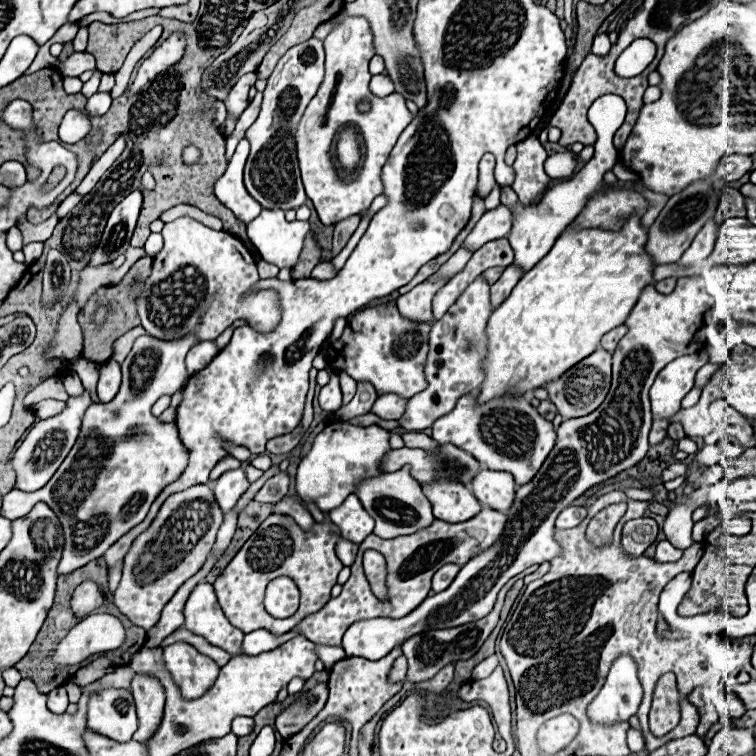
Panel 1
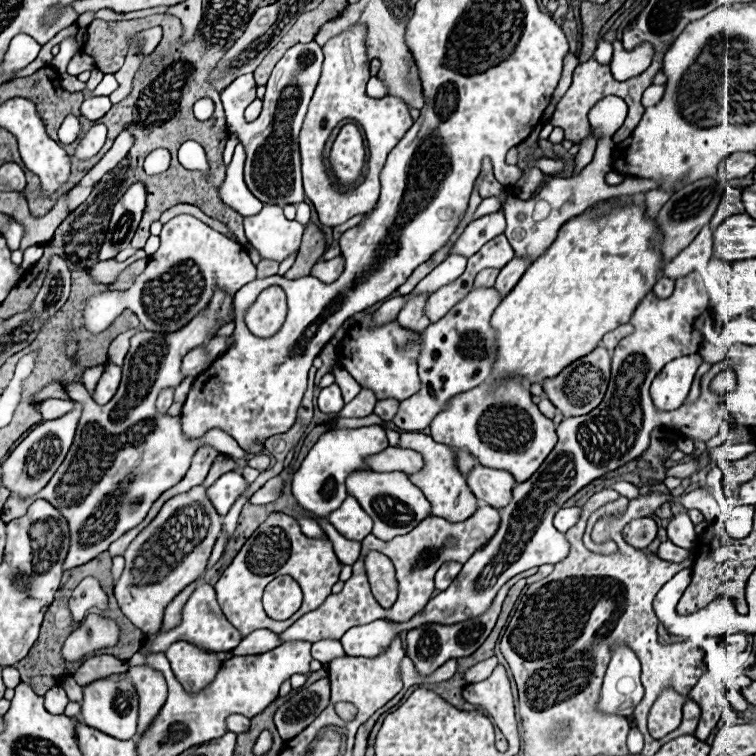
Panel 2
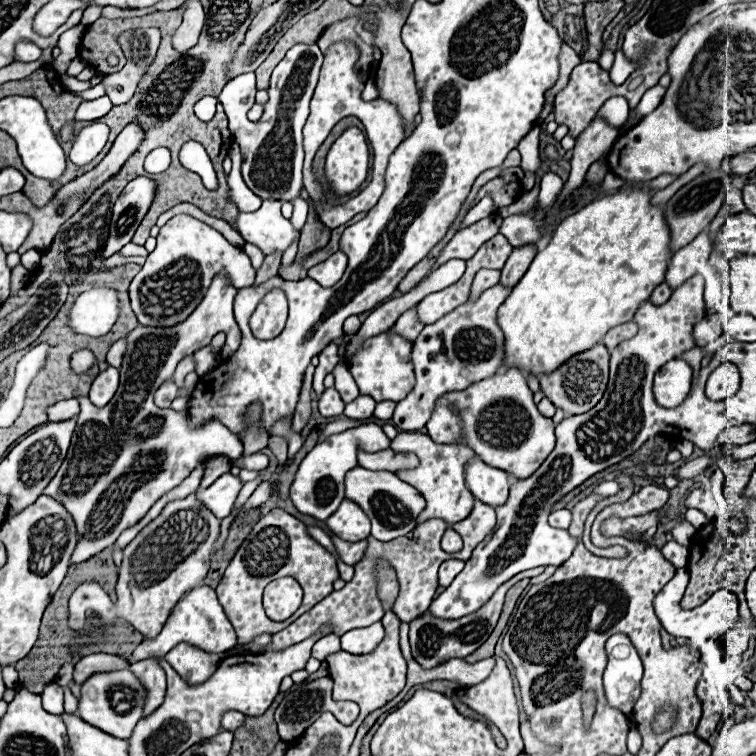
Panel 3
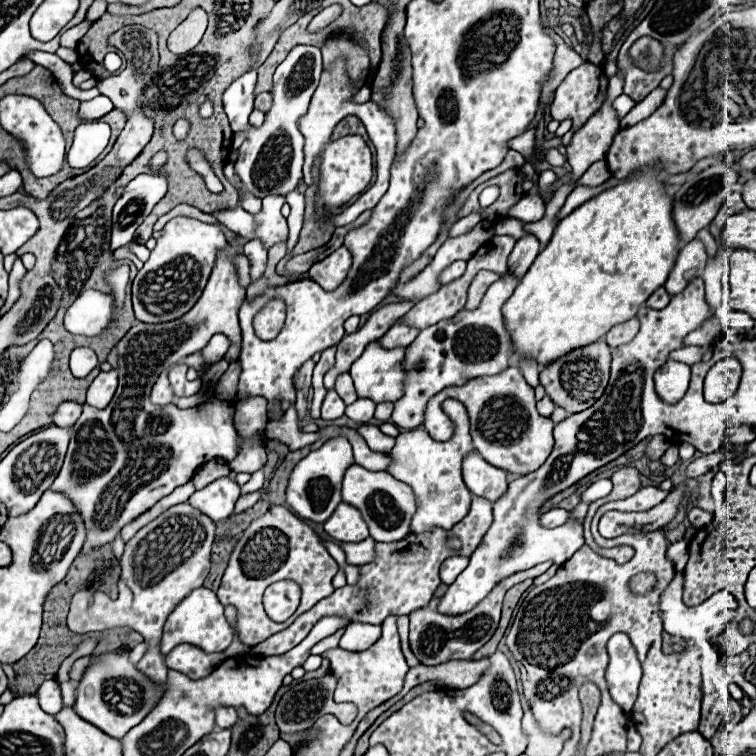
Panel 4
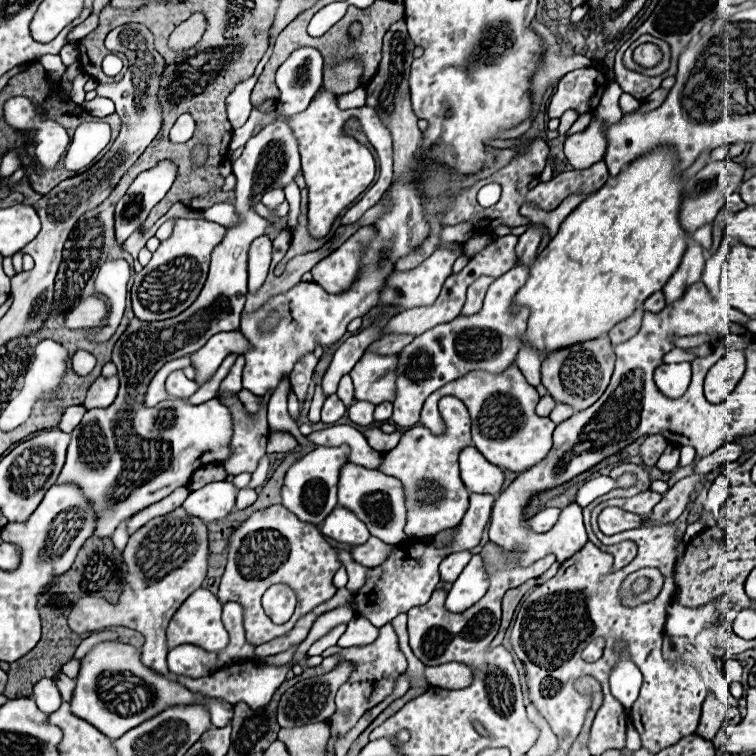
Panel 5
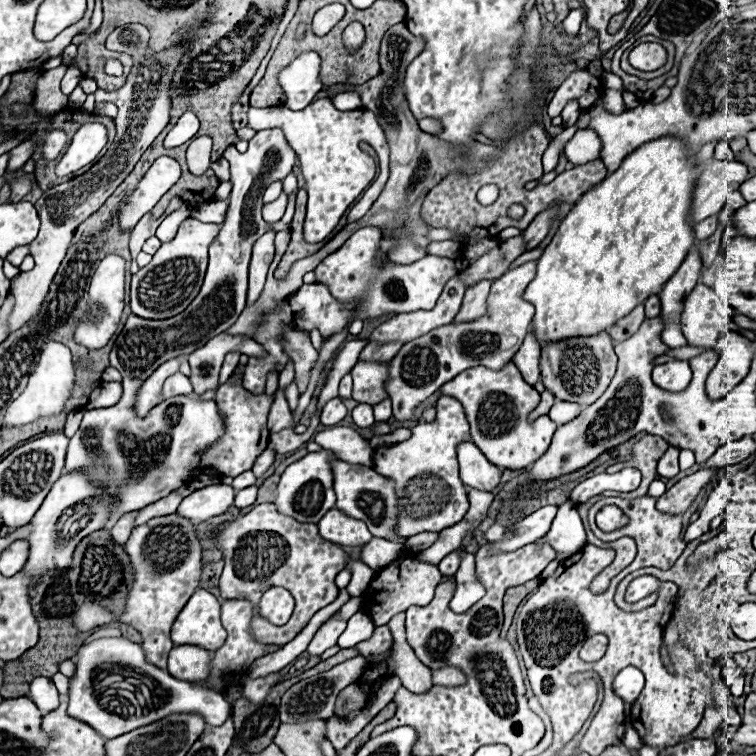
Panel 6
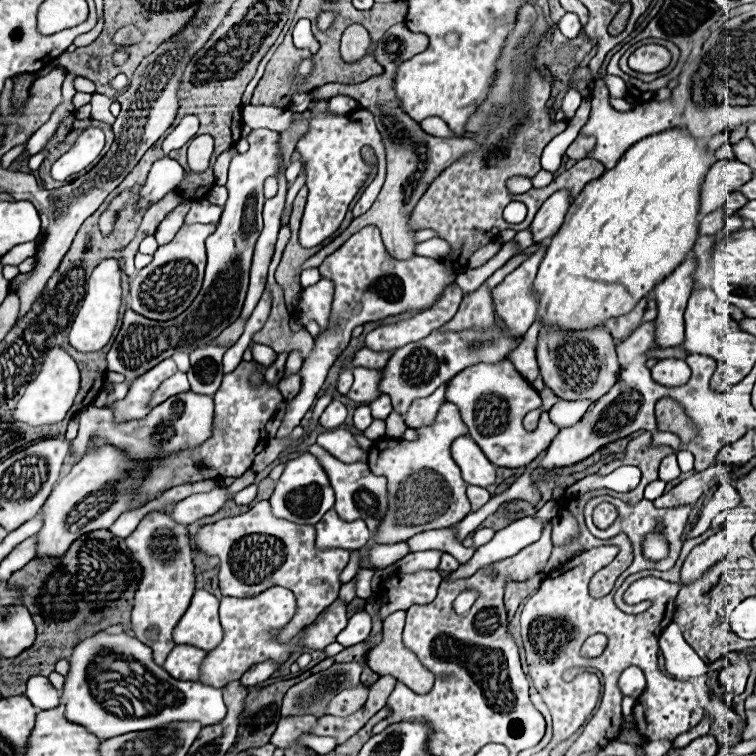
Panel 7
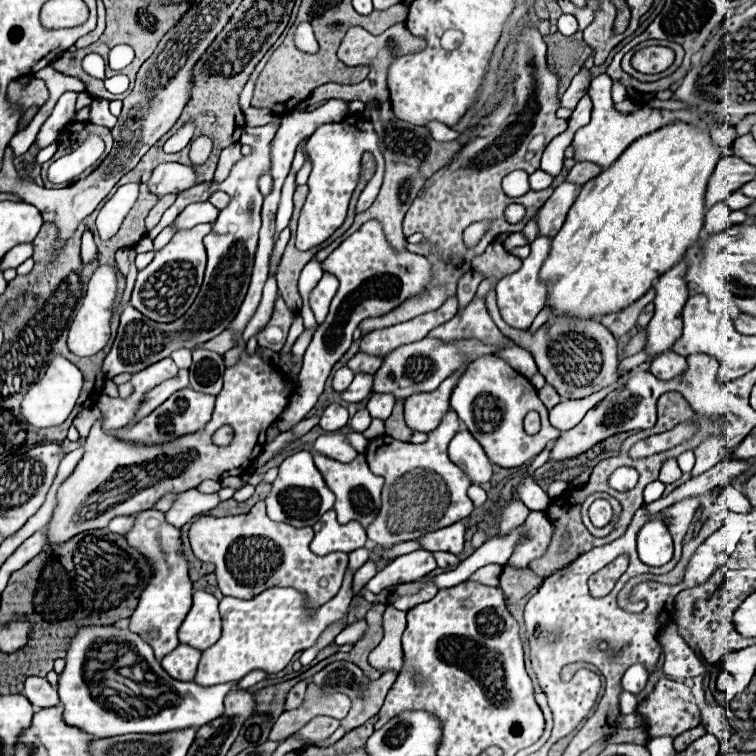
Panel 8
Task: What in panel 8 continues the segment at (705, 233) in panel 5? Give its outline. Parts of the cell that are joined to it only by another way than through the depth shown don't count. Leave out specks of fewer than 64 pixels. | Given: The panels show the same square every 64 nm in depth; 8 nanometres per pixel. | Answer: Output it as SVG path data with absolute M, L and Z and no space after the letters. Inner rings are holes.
M718 202L714 204L704 218L704 232L722 232L728 226L728 216L730 216L730 208L726 202Z

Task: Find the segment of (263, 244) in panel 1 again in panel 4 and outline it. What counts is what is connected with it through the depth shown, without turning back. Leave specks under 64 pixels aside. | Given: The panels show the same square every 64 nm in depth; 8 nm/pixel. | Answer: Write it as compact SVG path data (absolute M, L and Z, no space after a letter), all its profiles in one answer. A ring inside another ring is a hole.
M270 194L262 198L262 212L260 214L248 214L240 206L216 210L212 216L222 222L226 228L230 228L236 234L248 236L250 240L260 238L264 244L274 246L288 238L288 226L286 218L280 214L280 202L286 202L284 196Z

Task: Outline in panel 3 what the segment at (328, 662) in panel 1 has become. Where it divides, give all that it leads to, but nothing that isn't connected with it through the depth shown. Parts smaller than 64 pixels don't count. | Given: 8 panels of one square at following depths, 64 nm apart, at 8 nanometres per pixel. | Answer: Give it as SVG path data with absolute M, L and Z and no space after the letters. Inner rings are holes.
M332 634L332 636L324 636L322 640L318 640L312 648L312 656L318 660L326 660L328 654L338 652L340 650L340 636Z

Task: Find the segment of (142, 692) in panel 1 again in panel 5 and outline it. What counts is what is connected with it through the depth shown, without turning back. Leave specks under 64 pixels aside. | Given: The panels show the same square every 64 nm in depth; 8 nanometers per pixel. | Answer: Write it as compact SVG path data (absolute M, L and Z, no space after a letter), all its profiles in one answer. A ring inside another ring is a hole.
M176 508L170 514L164 514L156 520L150 520L142 528L138 528L126 548L124 548L124 562L128 564L128 576L124 582L124 592L116 606L112 604L94 604L88 596L80 598L68 624L74 632L96 632L110 626L128 626L144 634L144 650L142 662L156 672L168 674L166 666L166 628L180 604L202 586L208 568L208 528L202 520L188 516L182 508ZM158 570L168 570L166 574L158 574Z

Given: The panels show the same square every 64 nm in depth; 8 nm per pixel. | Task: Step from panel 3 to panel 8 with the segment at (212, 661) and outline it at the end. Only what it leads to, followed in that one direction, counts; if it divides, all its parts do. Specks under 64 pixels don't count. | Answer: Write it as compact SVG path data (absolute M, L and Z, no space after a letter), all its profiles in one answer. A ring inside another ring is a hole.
M180 644L176 650L166 654L160 664L172 678L182 680L182 682L190 682L192 676L196 674L200 654L202 654L200 650L196 650L188 644Z

